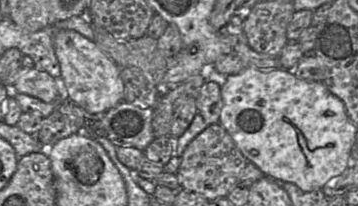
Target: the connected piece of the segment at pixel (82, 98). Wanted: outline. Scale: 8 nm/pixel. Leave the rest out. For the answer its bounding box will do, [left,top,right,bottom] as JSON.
[54,30,124,115]

